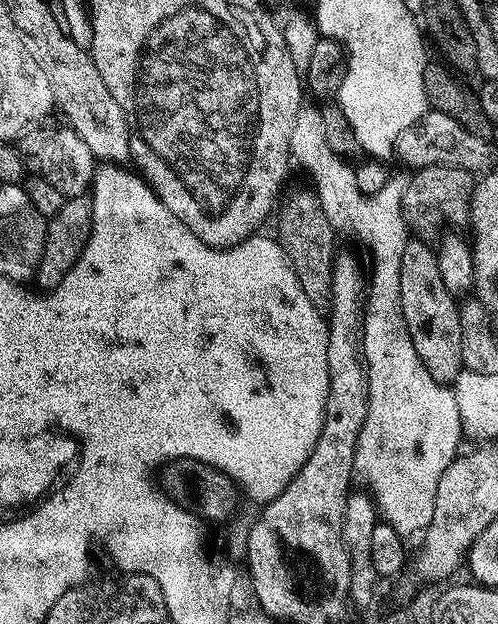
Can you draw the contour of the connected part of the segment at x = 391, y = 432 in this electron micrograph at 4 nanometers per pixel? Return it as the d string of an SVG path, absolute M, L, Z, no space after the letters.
M311 103L304 104L297 115L291 155L294 164L299 164L311 176L310 184L321 205L355 205L355 213L351 213L351 217L355 217L355 225L363 225L363 229L371 233L371 240L366 244L371 251L371 269L369 265L369 286L363 314L363 358L369 375L369 411L365 415L365 427L361 427L361 435L357 439L354 476L363 480L362 488L375 502L378 516L386 524L404 535L422 534L433 519L438 480L455 461L461 449L459 441L464 440L464 435L453 389L437 383L437 379L425 371L425 363L421 363L421 355L417 355L417 347L413 347L413 339L409 339L405 315L401 311L401 255L405 255L409 232L405 219L399 221L399 216L403 214L403 199L411 176L405 171L394 172L380 194L368 196L363 193L357 182L356 168L329 147L322 112L314 109Z

